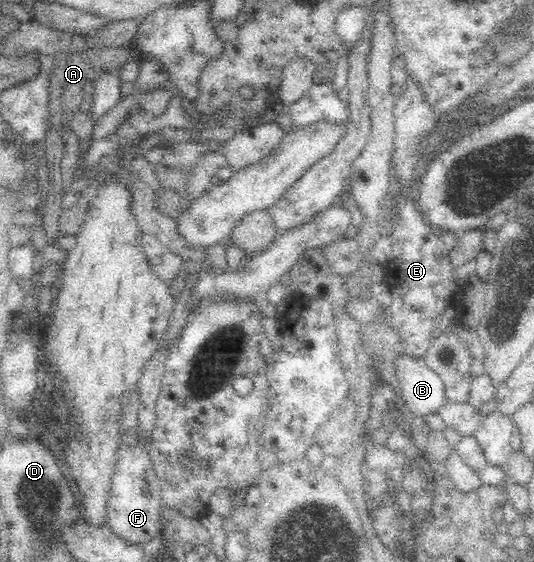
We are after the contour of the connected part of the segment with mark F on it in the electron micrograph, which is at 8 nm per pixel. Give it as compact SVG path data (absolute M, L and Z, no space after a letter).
M125 430L123 448L119 452L120 460L113 474L113 484L109 490L108 519L106 524L114 535L128 544L141 546L151 540L160 530L160 484L153 474L153 465L148 457L136 445L136 433Z

